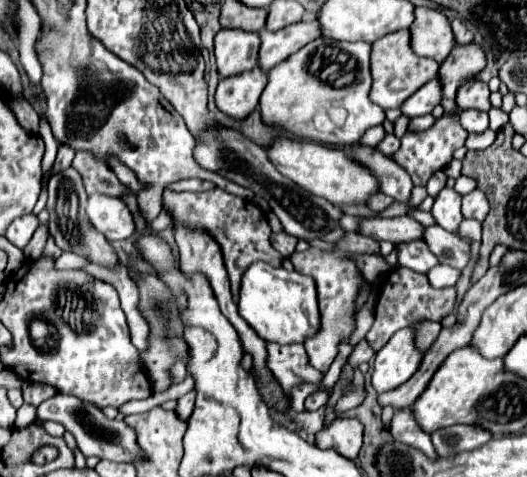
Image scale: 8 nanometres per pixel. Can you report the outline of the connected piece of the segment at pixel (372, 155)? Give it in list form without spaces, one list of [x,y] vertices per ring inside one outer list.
[[[354,144],[352,156],[358,162],[364,162],[376,174],[376,178],[380,182],[380,190],[386,196],[390,196],[402,204],[406,204],[410,200],[410,192],[412,192],[414,184],[410,180],[408,172],[404,168],[400,168],[392,158],[380,154],[376,148],[360,146],[360,144]]]

